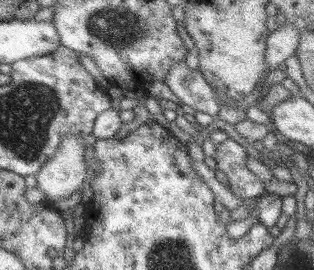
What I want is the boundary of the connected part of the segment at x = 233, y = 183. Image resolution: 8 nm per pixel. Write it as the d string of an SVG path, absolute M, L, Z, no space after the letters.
M230 139L215 145L213 152L216 168L227 178L227 188L237 198L245 200L257 198L266 192L264 182L245 166L246 156L245 150Z

